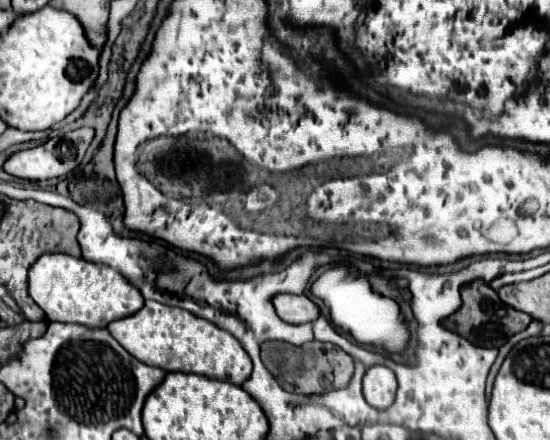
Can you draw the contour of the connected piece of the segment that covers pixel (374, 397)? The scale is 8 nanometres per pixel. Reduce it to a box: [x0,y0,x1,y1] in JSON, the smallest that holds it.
[364,364,396,410]

